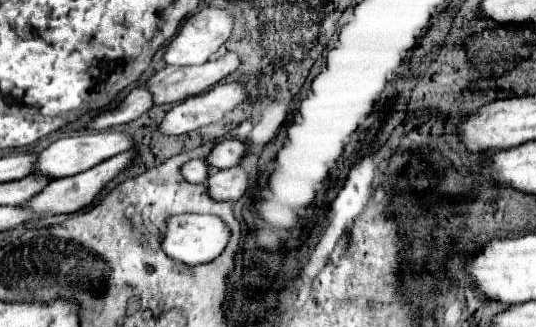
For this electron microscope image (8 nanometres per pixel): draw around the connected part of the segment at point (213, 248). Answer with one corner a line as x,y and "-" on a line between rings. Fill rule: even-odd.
180,214
180,216
172,216
166,222
166,238
162,242
162,250
178,260
184,262
188,266
194,264
204,264
214,260
216,256
220,256
230,240
230,228
218,218
218,216
198,216
198,214

